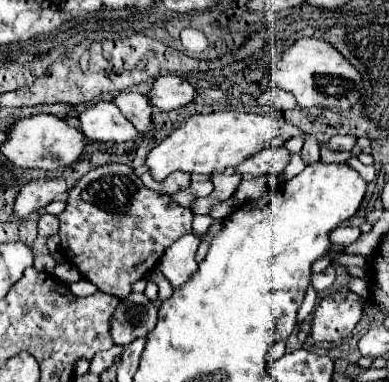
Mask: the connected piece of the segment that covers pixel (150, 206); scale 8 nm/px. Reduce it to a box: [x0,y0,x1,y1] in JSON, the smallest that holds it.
[58,164,194,298]

